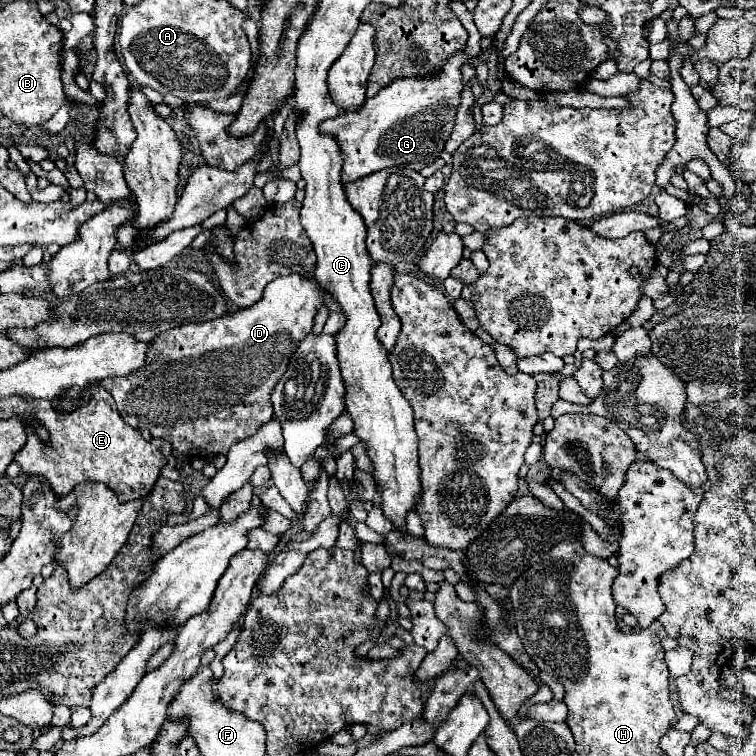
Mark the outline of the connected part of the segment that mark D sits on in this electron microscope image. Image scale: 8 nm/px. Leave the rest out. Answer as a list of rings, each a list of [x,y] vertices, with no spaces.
[[[294,273],[294,275],[286,275],[286,277],[278,277],[274,279],[266,289],[264,289],[264,295],[260,301],[256,301],[254,305],[246,307],[246,309],[238,309],[236,313],[232,315],[222,315],[222,317],[216,317],[212,321],[204,321],[204,323],[188,323],[188,325],[182,325],[182,327],[174,327],[166,333],[160,333],[158,337],[152,339],[152,351],[148,355],[148,363],[138,369],[138,373],[130,373],[126,377],[112,377],[100,381],[100,385],[105,387],[116,405],[118,405],[118,411],[122,415],[122,419],[132,425],[134,429],[148,429],[152,433],[152,437],[158,437],[158,439],[164,439],[168,441],[174,449],[178,449],[180,453],[184,453],[186,457],[212,457],[212,455],[226,455],[228,449],[236,443],[236,441],[242,441],[250,435],[254,435],[260,425],[268,423],[272,419],[272,403],[270,403],[270,393],[274,389],[274,385],[278,383],[278,379],[282,377],[282,373],[286,371],[288,367],[288,361],[290,357],[294,355],[294,349],[298,349],[300,341],[312,331],[314,327],[314,317],[318,315],[318,309],[324,305],[324,299],[326,299],[326,289],[314,279],[312,273]]]

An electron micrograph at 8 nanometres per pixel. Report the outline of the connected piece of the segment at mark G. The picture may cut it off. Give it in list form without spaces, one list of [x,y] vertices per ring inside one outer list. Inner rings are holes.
[[[492,37],[492,45],[486,51],[480,51],[476,57],[462,53],[454,53],[446,65],[442,65],[442,73],[438,77],[406,77],[392,81],[382,87],[374,97],[370,97],[362,109],[340,113],[336,119],[328,119],[320,125],[324,133],[332,133],[340,141],[342,149],[342,183],[356,181],[374,171],[386,167],[410,167],[420,171],[432,165],[440,153],[444,151],[444,143],[448,141],[460,97],[464,91],[462,83],[462,65],[472,65],[474,69],[482,63],[488,63],[490,55],[496,53],[496,43]]]

